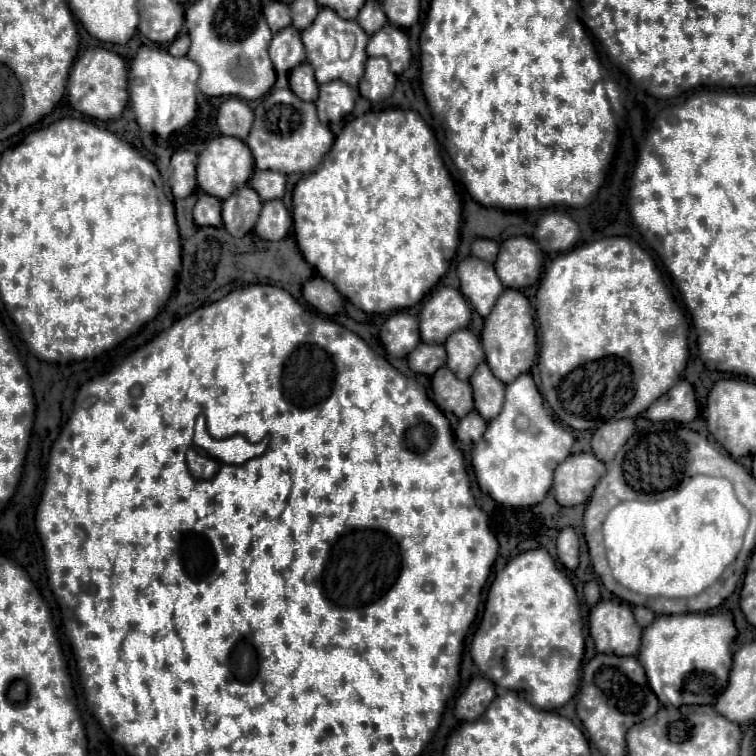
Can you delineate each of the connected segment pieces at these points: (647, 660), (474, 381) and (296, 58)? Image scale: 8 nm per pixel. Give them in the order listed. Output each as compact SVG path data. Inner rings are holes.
M731 611L727 613L683 613L683 615L663 615L657 617L649 627L643 629L641 649L639 649L639 663L643 665L649 685L659 697L663 705L713 705L715 699L727 687L727 675L731 671L731 645L737 637L737 629L733 623Z
M481 363L473 377L471 377L471 387L473 387L473 399L475 399L475 409L483 415L483 419L493 419L499 415L503 407L503 393L505 385L491 375L491 369L487 363Z
M287 27L275 33L269 47L269 57L277 71L275 87L287 87L287 75L291 73L291 69L305 61L305 51L303 51L303 41L299 39L299 31L295 31L295 27Z

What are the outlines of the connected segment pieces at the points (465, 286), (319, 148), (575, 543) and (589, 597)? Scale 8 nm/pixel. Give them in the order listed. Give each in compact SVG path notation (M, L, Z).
M467 257L459 263L457 275L461 281L461 293L469 299L469 303L481 317L487 317L497 297L505 289L499 277L495 275L493 265L483 259Z
M271 89L255 109L255 123L247 145L255 157L257 169L271 169L279 173L311 173L319 167L331 149L335 135L317 119L315 103L303 103L291 89Z
M565 527L557 537L557 557L569 571L579 567L579 539L571 527Z
M589 581L589 583L585 583L585 591L583 591L583 595L585 595L585 603L587 603L589 607L593 607L593 605L601 599L597 581Z

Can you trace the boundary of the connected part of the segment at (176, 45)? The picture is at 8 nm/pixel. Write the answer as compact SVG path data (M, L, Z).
M179 35L171 45L169 45L169 53L175 57L183 57L189 51L189 37L187 35Z

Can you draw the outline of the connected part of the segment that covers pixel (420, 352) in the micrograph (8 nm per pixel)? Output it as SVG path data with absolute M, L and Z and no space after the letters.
M419 343L415 351L409 355L409 367L415 373L423 375L433 375L439 367L445 365L445 347L443 345L429 345L429 343Z

